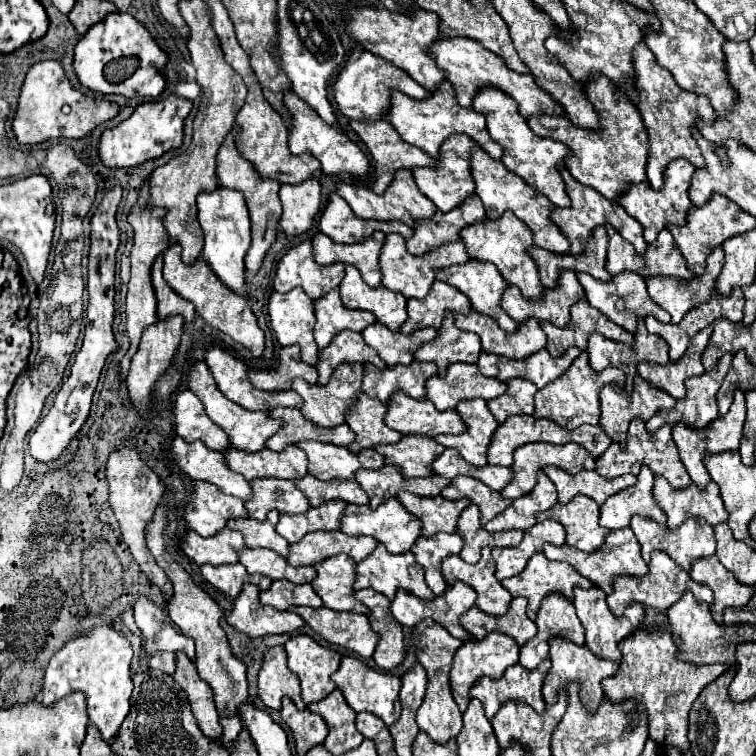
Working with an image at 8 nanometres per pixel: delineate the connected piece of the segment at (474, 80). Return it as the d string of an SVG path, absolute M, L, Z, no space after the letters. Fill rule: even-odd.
M438 38L430 46L430 56L438 64L438 68L444 72L446 80L454 86L456 100L464 108L472 106L474 94L482 86L496 86L496 88L504 90L508 96L512 96L518 102L518 112L524 118L528 118L532 114L556 114L556 116L564 116L562 106L558 102L554 102L542 88L538 88L538 84L534 82L534 78L530 74L520 74L520 72L510 70L502 56L486 50L480 42L476 42L472 38Z

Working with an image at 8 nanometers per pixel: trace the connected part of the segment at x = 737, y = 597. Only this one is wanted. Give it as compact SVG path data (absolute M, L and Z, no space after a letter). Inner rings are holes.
M716 554L710 558L696 558L690 564L690 576L712 588L714 602L710 604L710 612L716 622L722 622L726 606L744 606L754 594L754 586L740 584L734 574L720 564Z

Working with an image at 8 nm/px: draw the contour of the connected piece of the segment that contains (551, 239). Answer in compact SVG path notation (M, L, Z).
M474 146L470 156L472 156L470 170L472 170L472 178L476 182L476 194L484 202L488 218L498 218L498 216L502 216L502 212L512 210L532 230L534 242L538 248L544 248L544 250L550 250L556 254L566 254L570 250L568 240L562 238L562 232L558 230L558 226L552 224L552 220L548 218L554 206L544 194L538 194L538 190L534 190L534 186L526 186L526 182L522 182L522 178L518 178L516 174L510 174L510 170L506 170L500 160L490 158L490 154L486 154L480 146Z

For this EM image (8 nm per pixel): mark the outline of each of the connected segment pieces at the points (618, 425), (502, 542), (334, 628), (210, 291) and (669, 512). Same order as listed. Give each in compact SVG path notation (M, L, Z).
M638 374L634 376L634 388L632 388L632 392L628 392L624 386L606 384L600 390L598 396L600 396L600 426L620 446L626 446L626 432L628 432L628 424L630 424L632 418L642 418L646 422L660 408L672 410L674 404L676 404L676 400L670 398L670 394L662 394L662 390L654 390L654 386L650 386L648 380L644 380Z
M474 504L462 510L462 516L458 518L458 534L464 540L460 558L468 564L476 564L480 560L480 550L484 546L506 548L506 546L516 546L522 540L522 530L508 530L508 532L484 530L478 520L478 508Z
M294 606L294 612L326 642L338 644L362 658L370 658L378 644L378 634L370 628L366 614L334 612L330 608Z
M174 244L164 252L164 278L166 282L186 300L190 300L196 306L196 312L214 328L222 330L230 338L234 338L238 344L248 348L254 356L262 356L264 352L264 332L260 330L254 312L248 306L248 298L234 294L234 290L222 286L218 278L214 278L214 272L206 266L206 262L198 260L190 266L186 266L180 258L180 246Z
M654 478L654 500L664 510L670 530L686 522L690 516L704 518L710 526L728 520L720 490L714 482L710 482L706 490L698 490L694 482L686 486L686 490L674 490L666 478Z

